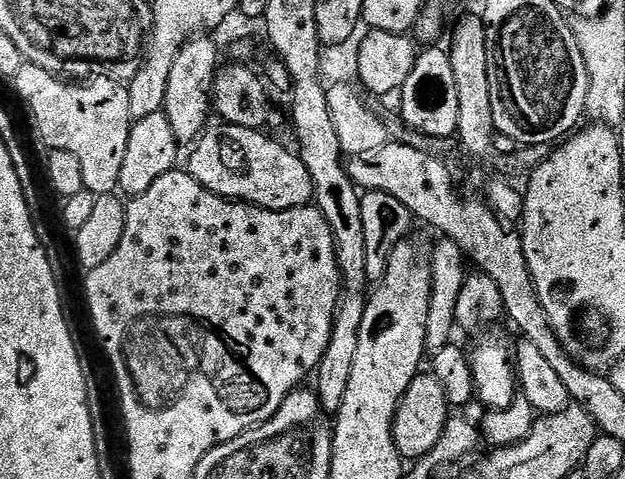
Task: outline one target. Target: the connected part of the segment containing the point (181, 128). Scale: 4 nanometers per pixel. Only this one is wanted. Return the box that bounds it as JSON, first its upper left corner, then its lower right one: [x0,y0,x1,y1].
[165,36,219,144]

